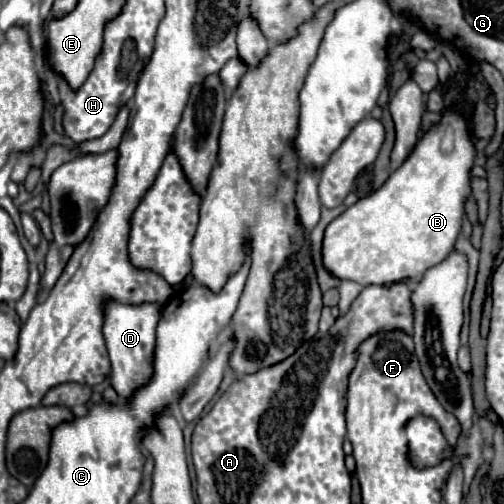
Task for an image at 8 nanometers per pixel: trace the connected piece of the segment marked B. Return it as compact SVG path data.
M451 109L443 119L423 135L407 161L391 173L387 183L373 195L359 199L333 219L323 235L321 263L325 271L339 281L355 281L367 285L391 285L403 279L421 277L429 267L441 263L453 251L457 235L461 233L461 217L465 213L465 199L469 197L469 169L473 165L473 143L467 131L467 119Z

